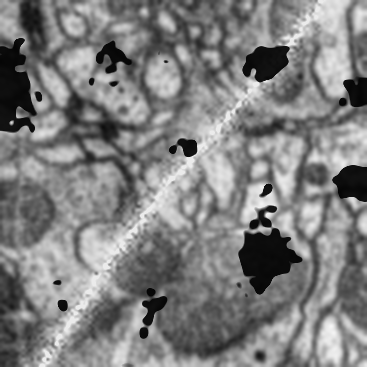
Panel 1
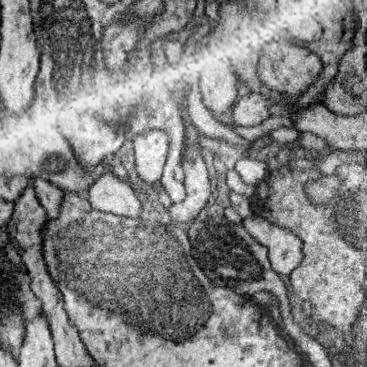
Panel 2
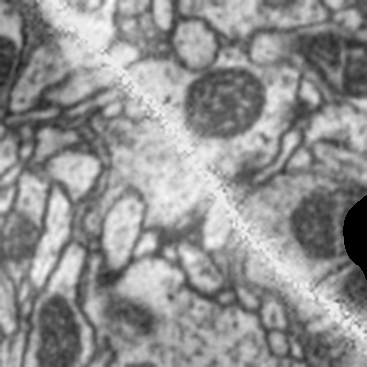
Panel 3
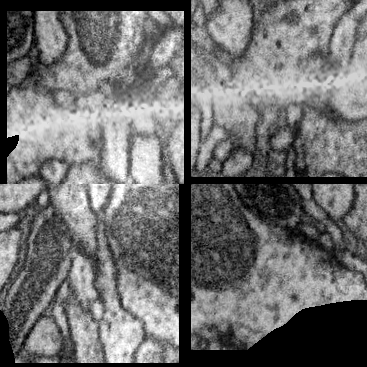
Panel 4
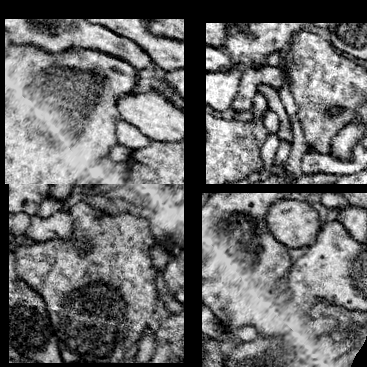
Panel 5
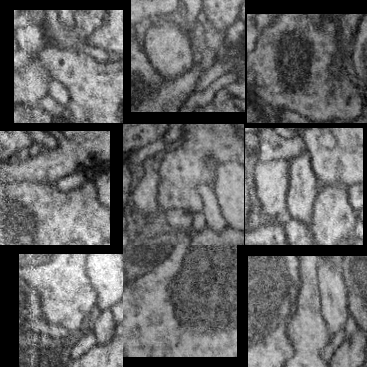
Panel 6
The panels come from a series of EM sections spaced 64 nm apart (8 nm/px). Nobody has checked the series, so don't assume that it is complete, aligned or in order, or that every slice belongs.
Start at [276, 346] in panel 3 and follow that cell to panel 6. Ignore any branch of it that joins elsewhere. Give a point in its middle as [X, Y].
[104, 326]

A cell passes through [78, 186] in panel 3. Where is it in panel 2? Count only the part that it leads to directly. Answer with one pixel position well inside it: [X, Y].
[111, 194]

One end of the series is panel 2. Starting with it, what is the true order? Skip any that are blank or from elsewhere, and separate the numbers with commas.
2, 1, 4, 6, 5, 3

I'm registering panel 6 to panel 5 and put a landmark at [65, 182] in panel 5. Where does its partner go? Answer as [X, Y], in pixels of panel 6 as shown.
[152, 278]

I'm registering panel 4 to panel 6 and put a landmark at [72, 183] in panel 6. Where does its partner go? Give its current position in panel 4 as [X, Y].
[330, 117]

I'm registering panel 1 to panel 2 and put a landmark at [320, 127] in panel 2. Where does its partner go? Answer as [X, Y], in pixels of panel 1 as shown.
[61, 122]

